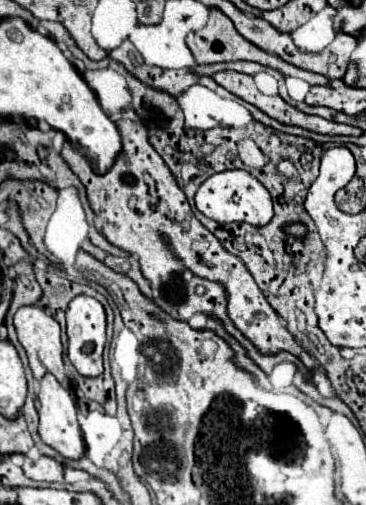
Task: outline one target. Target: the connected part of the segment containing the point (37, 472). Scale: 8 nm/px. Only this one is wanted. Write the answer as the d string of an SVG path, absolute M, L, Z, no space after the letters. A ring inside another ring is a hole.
M42 456L38 460L24 458L22 470L32 480L40 480L40 482L62 482L62 464L56 462L54 458L48 458L48 456Z

